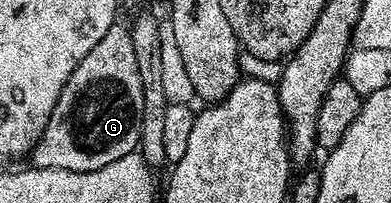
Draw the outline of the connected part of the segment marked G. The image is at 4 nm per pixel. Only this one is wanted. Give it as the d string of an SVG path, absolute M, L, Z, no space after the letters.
M112 23L102 41L70 73L43 135L30 152L31 166L86 173L102 169L102 165L110 165L110 161L118 161L118 157L139 148L142 77L138 77L132 32L122 23Z

